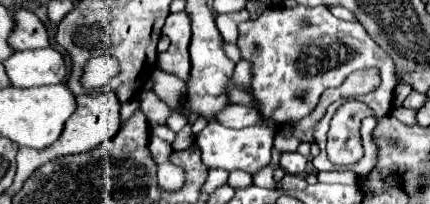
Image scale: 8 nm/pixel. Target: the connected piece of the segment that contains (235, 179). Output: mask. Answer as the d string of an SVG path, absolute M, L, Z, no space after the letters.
M234 170L234 172L230 172L228 182L230 182L230 186L234 186L234 188L246 188L246 186L252 186L252 176L250 176L248 172Z

